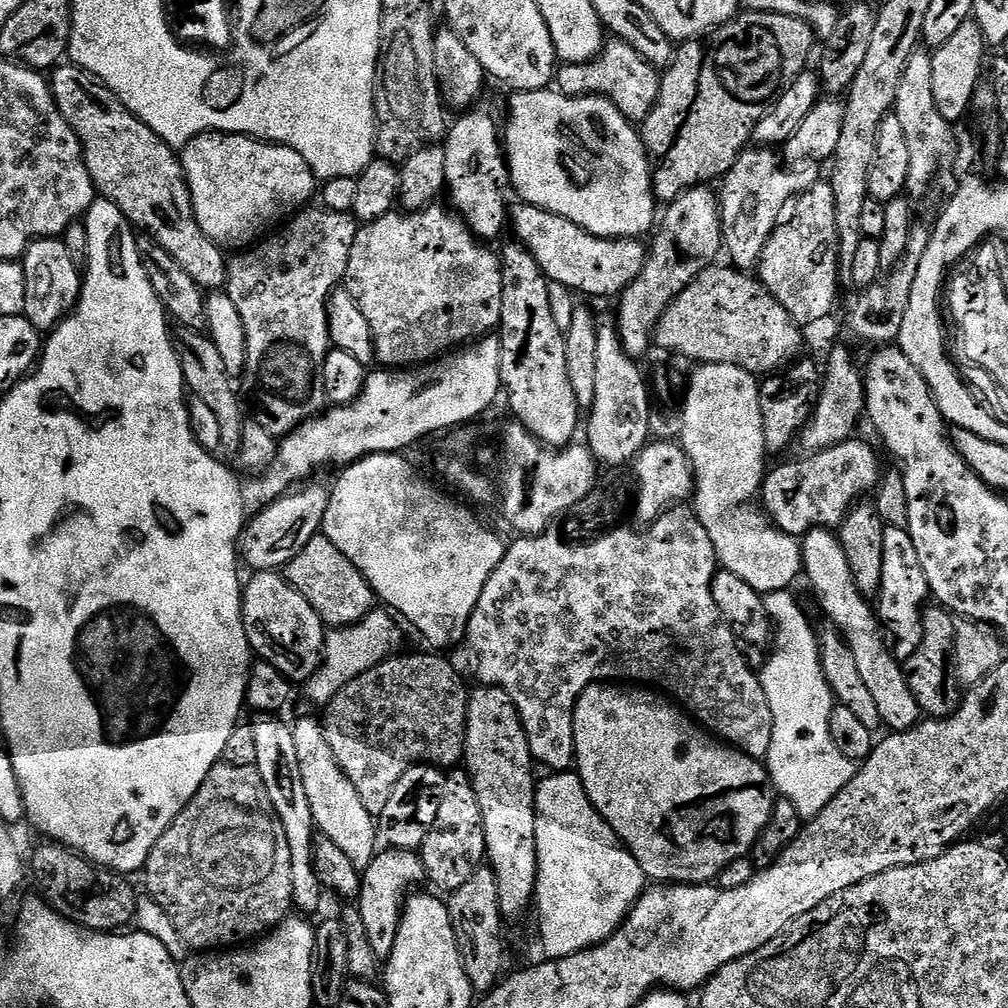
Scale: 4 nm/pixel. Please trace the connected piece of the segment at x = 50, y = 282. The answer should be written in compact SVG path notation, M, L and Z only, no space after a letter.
M63 239L36 240L28 245L22 257L26 274L26 306L24 317L41 332L47 334L71 313L80 301L82 269L74 266Z

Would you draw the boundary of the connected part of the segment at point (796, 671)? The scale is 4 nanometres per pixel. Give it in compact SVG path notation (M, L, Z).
M787 590L764 596L764 609L774 625L774 644L776 640L776 653L769 658L768 665L758 672L772 715L772 737L766 767L771 787L783 799L794 802L794 810L798 810L800 817L811 818L819 814L852 781L857 765L848 760L846 754L838 751L830 738L829 720L834 707L834 695L820 664L818 632L812 629L811 622L791 594Z

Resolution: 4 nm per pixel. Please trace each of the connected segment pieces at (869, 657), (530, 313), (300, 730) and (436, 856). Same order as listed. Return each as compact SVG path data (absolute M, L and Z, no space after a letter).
M827 528L810 530L802 538L801 556L804 576L807 576L821 610L849 646L862 681L872 693L883 725L895 732L915 728L922 718L917 699L910 692L901 663L892 655L891 647L885 640L879 615L852 578L839 535Z
M511 242L502 251L502 318L500 338L500 382L503 395L508 395L515 423L521 424L541 444L557 450L567 448L577 439L576 427L582 424L582 409L574 398L570 386L570 373L566 370L566 342L564 332L558 328L550 310L550 281L542 274L538 262L518 242Z
M304 716L292 724L292 733L298 767L302 769L302 786L310 802L310 814L316 823L317 833L330 838L330 842L335 842L356 868L368 868L378 851L378 824L370 810L362 806L362 798L358 798L354 782L350 782L342 766L338 766L330 750L330 742L326 742L324 724L312 716Z
M452 770L446 775L446 791L442 793L442 802L438 806L438 815L430 834L426 834L418 849L420 861L424 864L427 883L433 884L441 893L450 894L463 886L469 878L485 863L486 830L482 830L482 806L478 806L478 794L470 782L467 771Z

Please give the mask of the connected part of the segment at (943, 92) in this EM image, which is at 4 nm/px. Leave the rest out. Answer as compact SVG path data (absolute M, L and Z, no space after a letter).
M975 19L967 20L966 22L962 22L962 26L951 36L951 38L946 38L946 42L942 42L942 46L938 46L932 53L931 58L932 61L930 62L930 71L931 71L931 85L930 90L934 93L934 106L938 106L938 114L942 114L942 118L946 118L950 122L957 122L956 120L960 120L963 118L967 112L970 112L972 108L972 99L976 96L976 90L981 85L981 78L983 72L985 71L985 62L986 56L984 60L984 51L986 51L986 45L984 42L984 35L982 34L982 30L980 27L977 26Z

